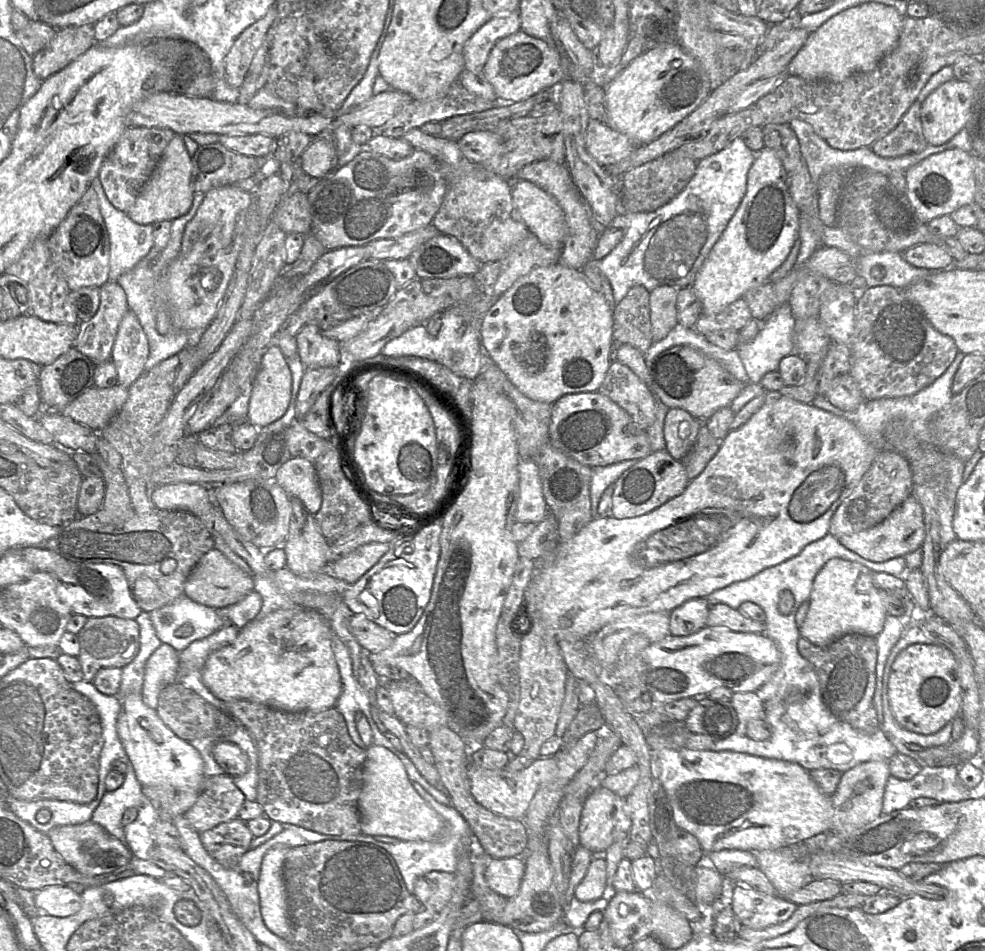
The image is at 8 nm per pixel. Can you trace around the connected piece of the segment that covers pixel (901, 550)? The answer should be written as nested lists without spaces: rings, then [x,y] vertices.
[[[911,494],[879,524],[837,539],[846,548],[873,562],[885,562],[893,558],[905,557],[921,548],[925,539],[923,508],[916,497]]]

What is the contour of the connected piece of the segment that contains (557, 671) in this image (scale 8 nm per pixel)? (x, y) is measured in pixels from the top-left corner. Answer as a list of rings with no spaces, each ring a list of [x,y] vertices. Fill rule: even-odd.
[[[542,617],[531,618],[530,630],[520,638],[520,646],[520,700],[514,729],[524,737],[524,747],[514,760],[508,762],[506,768],[509,771],[520,771],[532,765],[540,757],[542,745],[555,736],[568,675],[558,641]]]

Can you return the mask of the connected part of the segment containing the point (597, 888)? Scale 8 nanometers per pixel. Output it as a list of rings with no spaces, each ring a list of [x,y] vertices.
[[[605,853],[594,857],[574,897],[581,902],[593,902],[608,894]]]

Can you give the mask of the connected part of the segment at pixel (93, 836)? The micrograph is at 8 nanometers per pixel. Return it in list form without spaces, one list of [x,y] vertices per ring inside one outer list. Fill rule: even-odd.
[[[92,821],[78,825],[57,826],[52,828],[47,836],[64,861],[87,876],[114,872],[117,868],[129,864],[134,858],[126,844]]]

